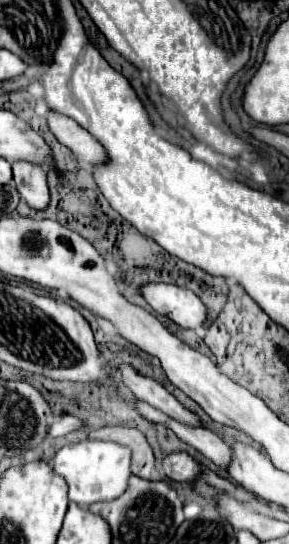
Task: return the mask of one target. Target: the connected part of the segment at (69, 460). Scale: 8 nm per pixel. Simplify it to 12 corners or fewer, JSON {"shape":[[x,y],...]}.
{"shape":[[72,443],[52,459],[70,501],[88,507],[126,489],[130,449]]}

